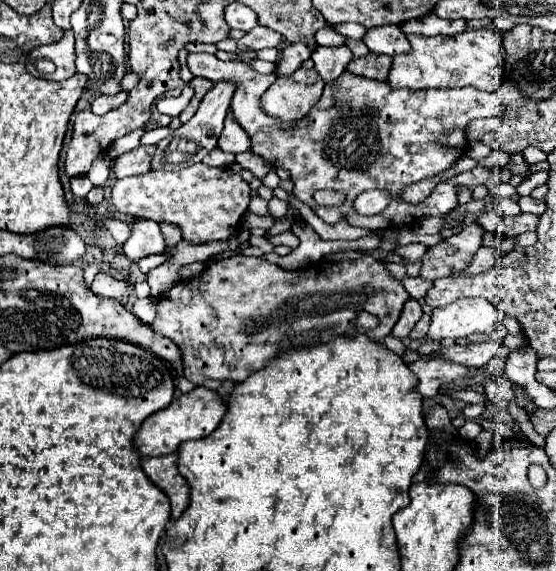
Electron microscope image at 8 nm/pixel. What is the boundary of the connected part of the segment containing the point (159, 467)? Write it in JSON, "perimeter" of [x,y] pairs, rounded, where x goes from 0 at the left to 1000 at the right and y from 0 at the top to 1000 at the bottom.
{"perimeter":[[[300,795],[286,802],[257,802],[257,827],[286,851],[308,876],[308,904],[322,907],[340,883],[340,848],[318,823],[318,795]]]}

